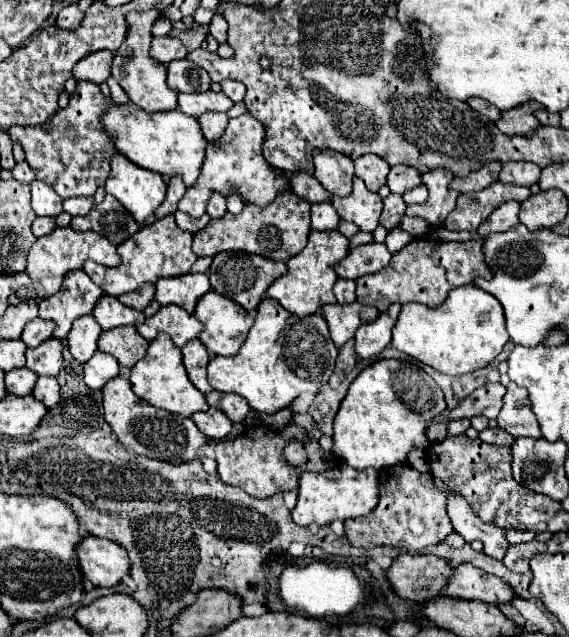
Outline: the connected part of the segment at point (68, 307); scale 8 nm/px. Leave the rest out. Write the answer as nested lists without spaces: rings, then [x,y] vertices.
[[[82,269],[70,271],[64,277],[62,289],[40,301],[40,317],[54,321],[54,337],[64,339],[76,317],[92,313],[98,297],[102,297],[102,289]]]

